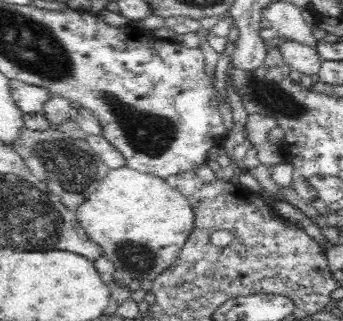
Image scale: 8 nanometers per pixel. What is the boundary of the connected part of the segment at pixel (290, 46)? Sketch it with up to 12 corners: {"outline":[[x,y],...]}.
{"outline":[[296,41],[279,47],[285,63],[301,75],[321,69],[317,51]]}

